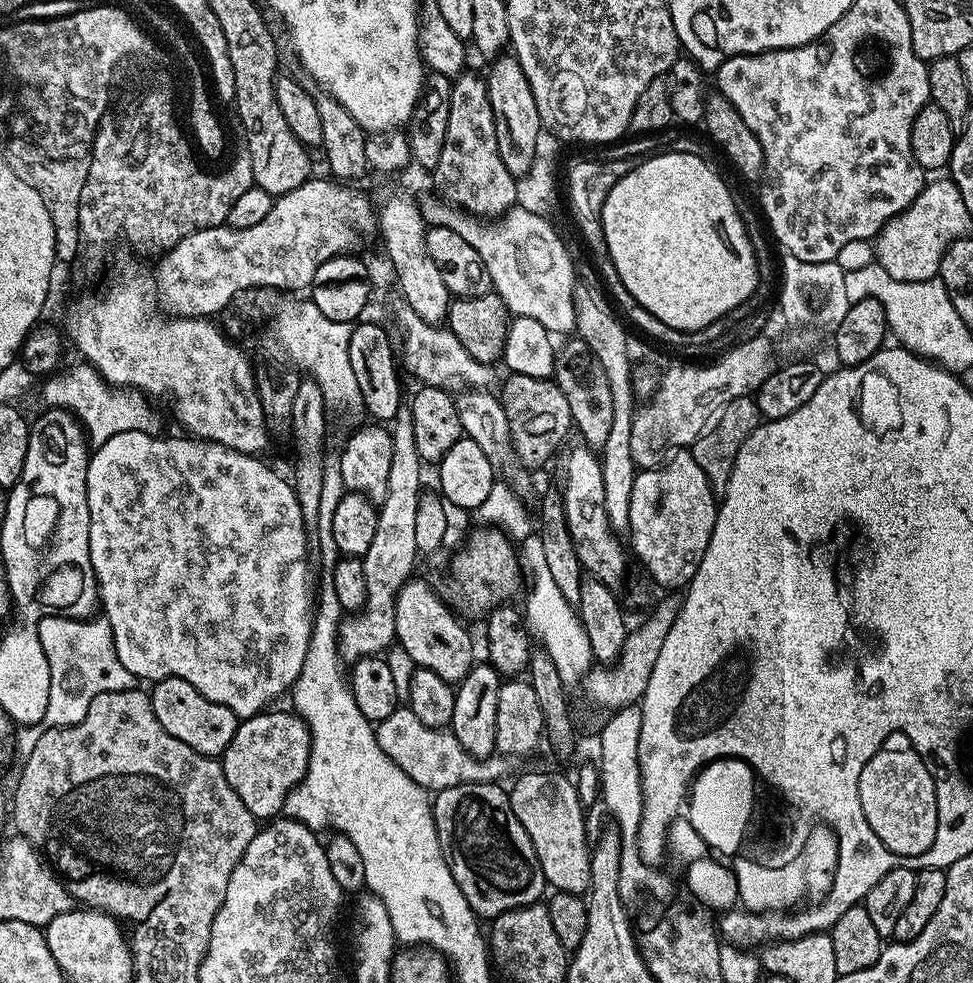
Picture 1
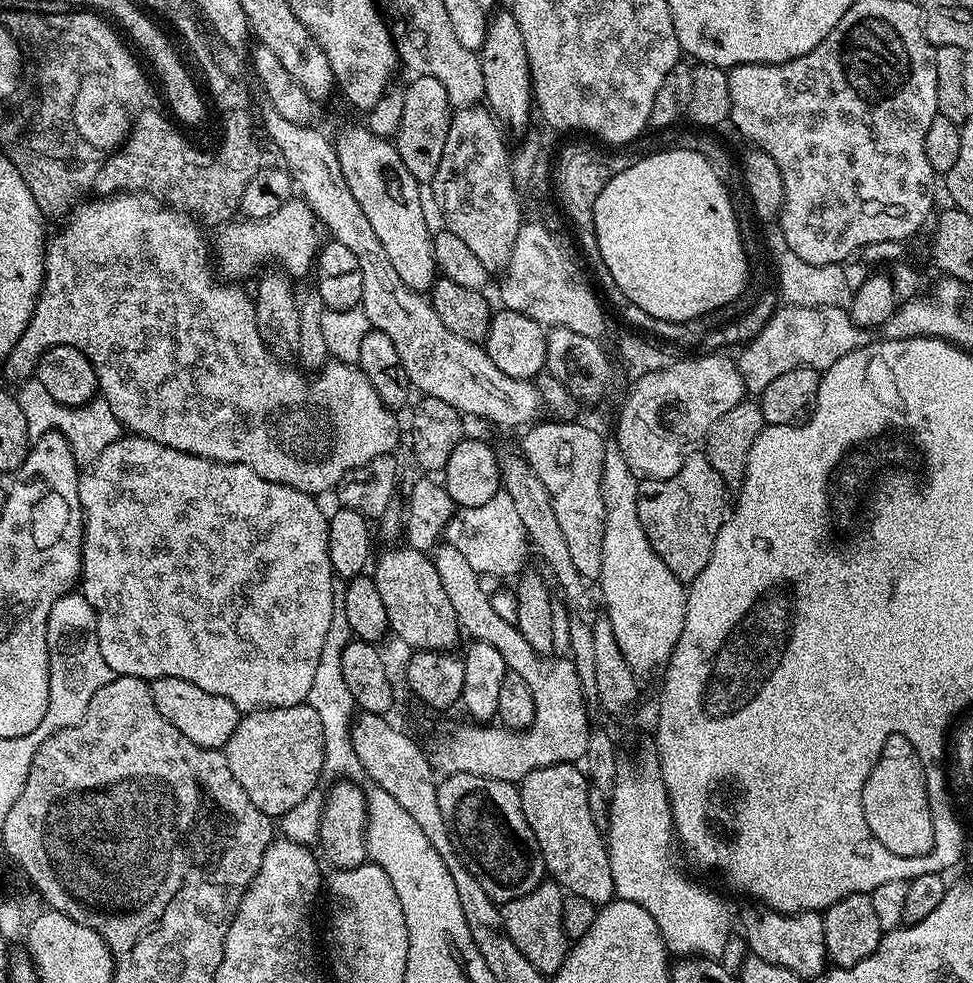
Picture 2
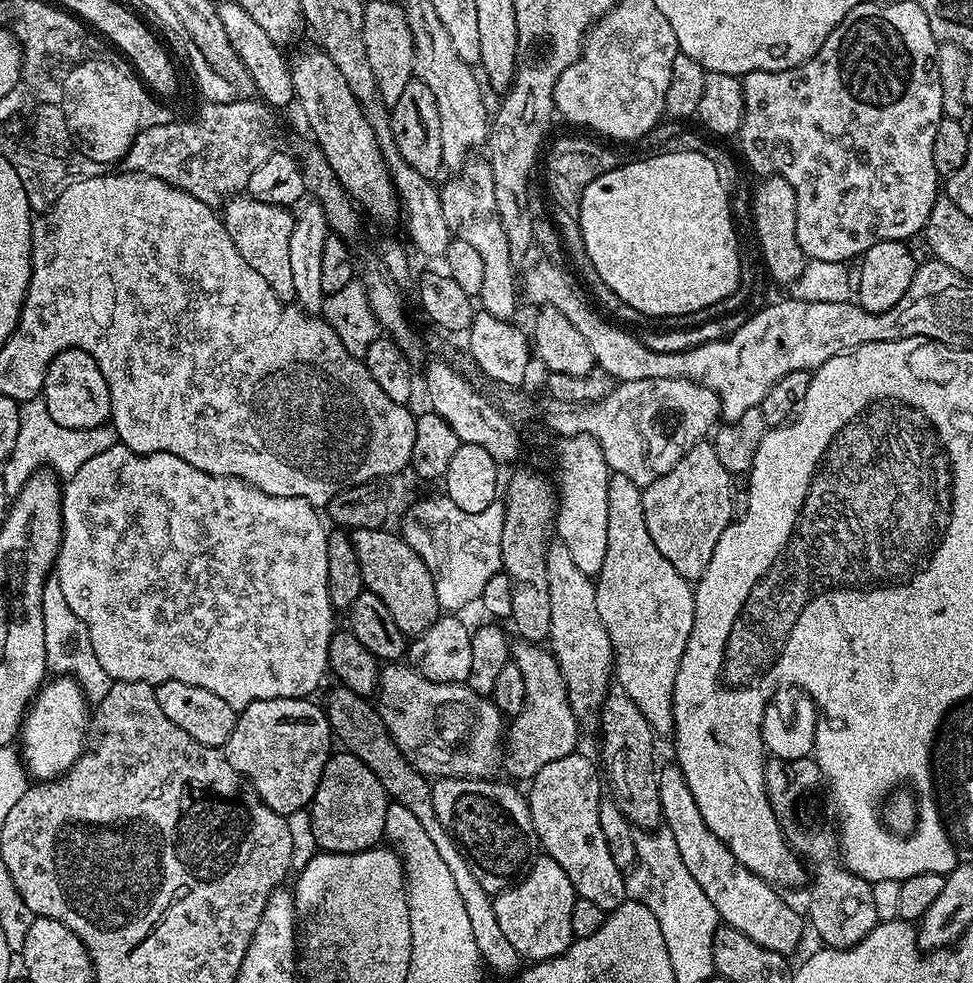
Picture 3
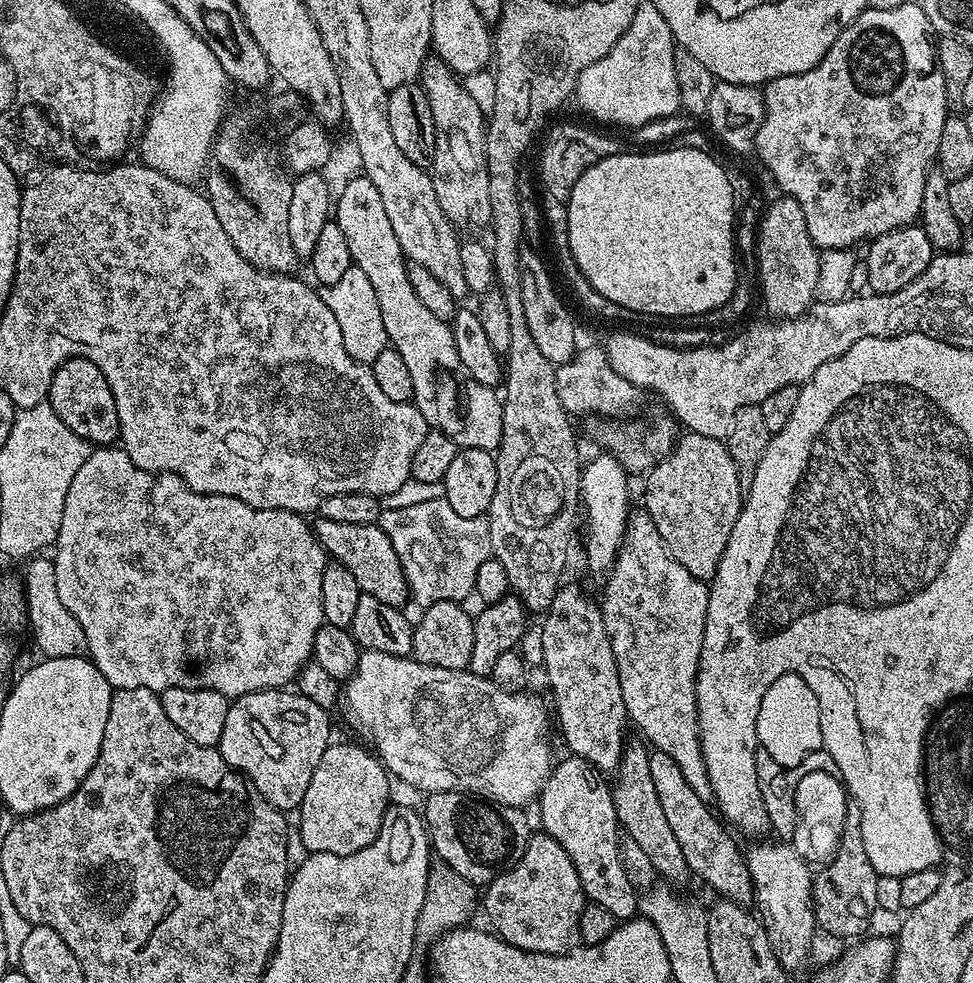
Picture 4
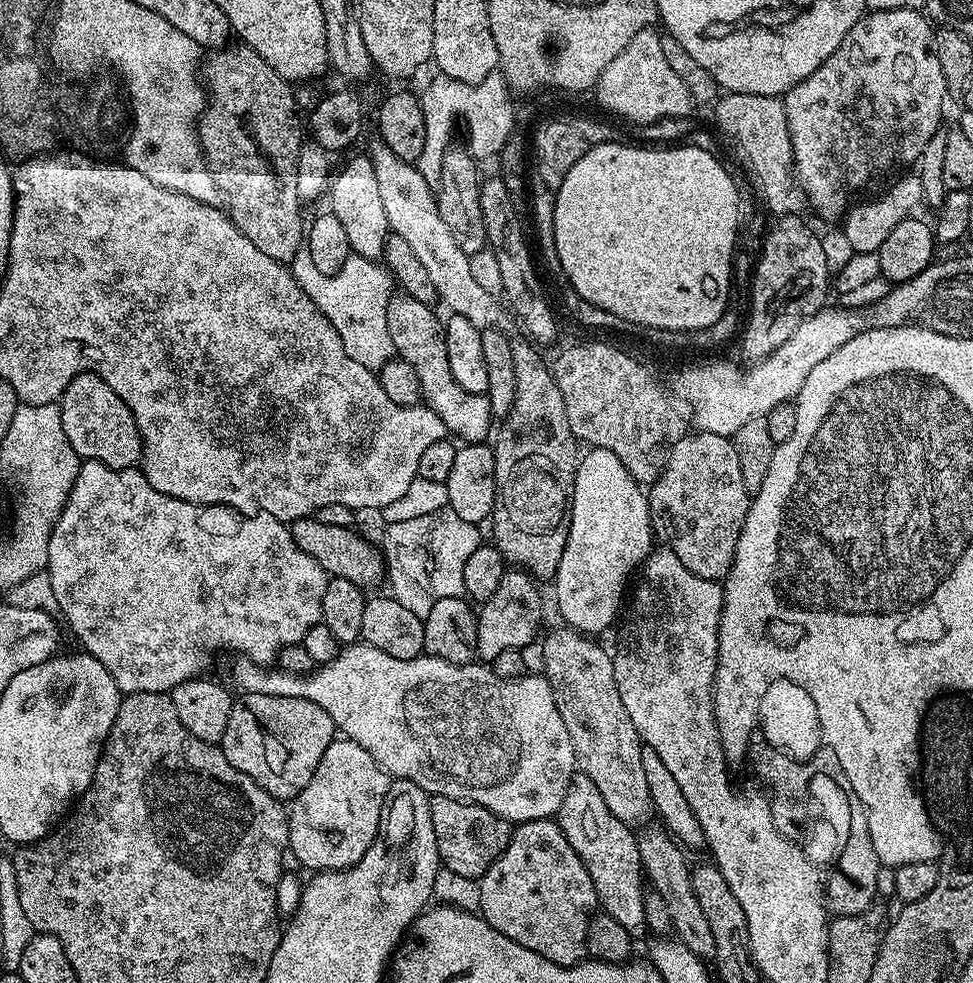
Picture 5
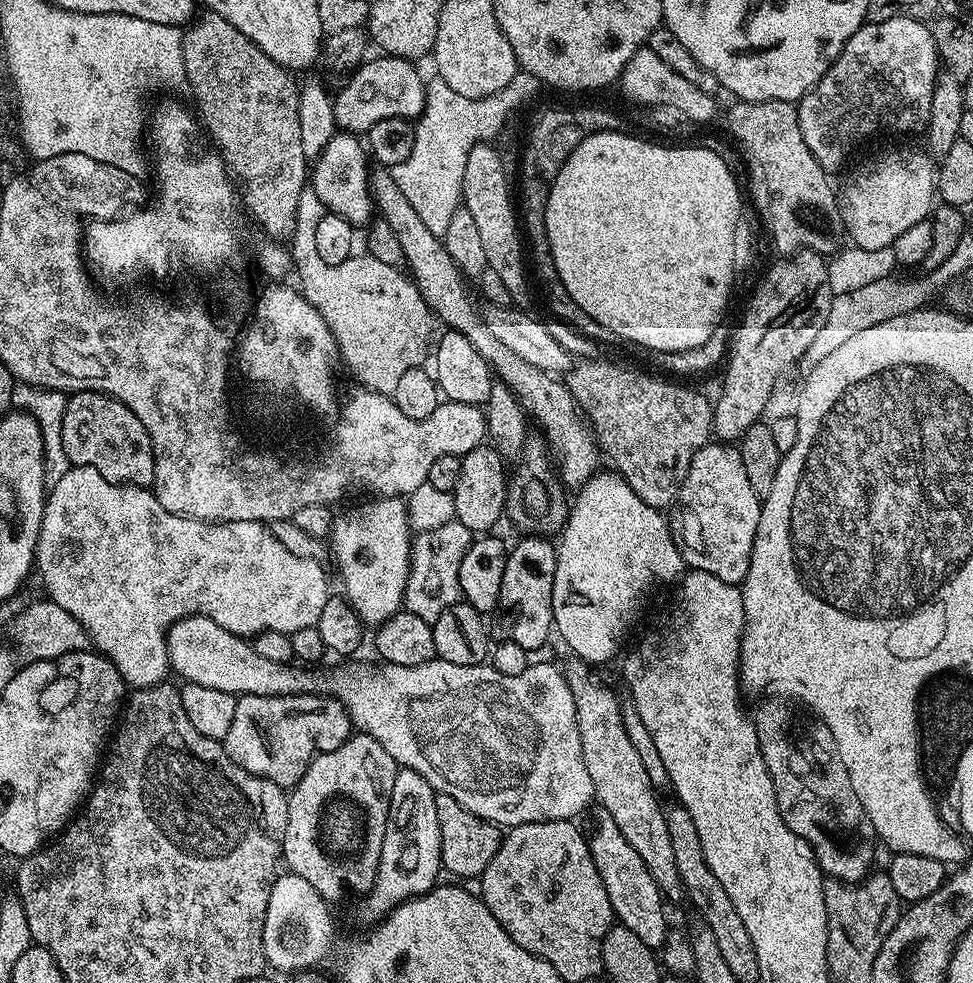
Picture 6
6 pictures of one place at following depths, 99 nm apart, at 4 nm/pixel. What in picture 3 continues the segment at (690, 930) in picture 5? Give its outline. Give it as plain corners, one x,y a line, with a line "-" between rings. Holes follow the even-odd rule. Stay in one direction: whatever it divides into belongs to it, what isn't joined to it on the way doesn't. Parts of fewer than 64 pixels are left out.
618,686
609,687
598,713
599,724
600,732
604,735
604,768
602,764
602,772
606,777
607,787
608,784
612,787
611,795
631,825
640,830
655,829
661,823
664,814
662,802
658,798
658,778
660,774
658,763
656,764
657,733
652,731
650,722
646,722
642,710
638,710
638,706
634,706
630,694
626,694
626,690
622,690

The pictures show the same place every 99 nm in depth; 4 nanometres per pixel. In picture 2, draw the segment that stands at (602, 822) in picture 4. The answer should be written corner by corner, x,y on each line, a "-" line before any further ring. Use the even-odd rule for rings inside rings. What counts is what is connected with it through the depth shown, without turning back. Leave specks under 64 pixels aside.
576,764
542,766
542,770
534,770
526,774
526,778
519,781
518,787
522,814
526,814
526,822
530,830
534,830
534,838
538,838
547,875
555,880
565,893
586,898
586,902
597,906
609,904
616,896
614,874
610,874
610,858
605,837
591,817
587,775

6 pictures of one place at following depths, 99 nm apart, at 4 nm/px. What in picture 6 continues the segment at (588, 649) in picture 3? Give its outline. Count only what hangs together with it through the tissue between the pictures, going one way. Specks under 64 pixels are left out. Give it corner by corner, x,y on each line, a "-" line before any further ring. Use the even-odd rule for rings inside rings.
579,658
569,661
568,665
563,665
562,671
568,679
570,694
574,694
578,734
582,734
582,752
595,799
598,804
600,800
599,807
603,812
614,818
614,826
622,830
626,842
638,850
642,862
646,862
646,870
650,870
650,878
654,878
661,893
669,901
683,901
686,893
683,882
678,878
678,866
674,863
674,849
664,808
656,797
659,795
652,787
650,774
646,774
646,766
642,766
642,758
638,758
638,750
634,750
626,734
622,703
594,673
588,672
592,670
585,661

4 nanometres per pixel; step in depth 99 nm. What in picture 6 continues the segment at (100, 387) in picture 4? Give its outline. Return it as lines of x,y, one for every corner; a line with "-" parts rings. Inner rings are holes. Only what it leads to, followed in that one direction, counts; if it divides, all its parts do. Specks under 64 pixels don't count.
73,392
62,416
62,447
72,466
94,466
102,478
115,484
151,489
154,454
146,426
122,402
104,392

